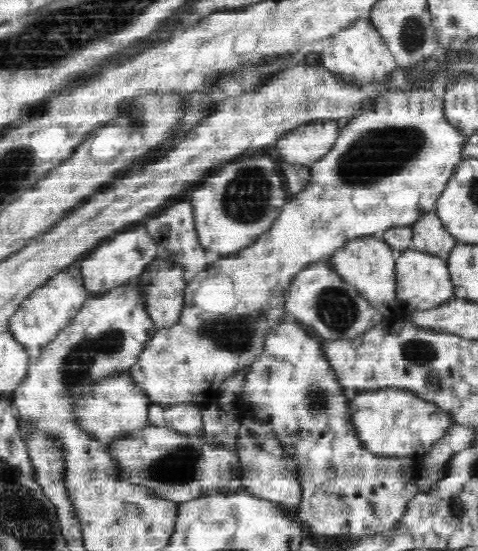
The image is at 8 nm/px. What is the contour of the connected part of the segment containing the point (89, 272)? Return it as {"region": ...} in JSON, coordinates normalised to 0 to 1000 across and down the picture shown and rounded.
{"region":[[[276,408],[241,421],[176,463],[169,468],[174,474],[165,474],[176,519],[195,535],[220,532],[226,525],[257,517],[262,510],[297,499],[326,470],[333,452],[331,439],[320,434],[303,408]]]}

